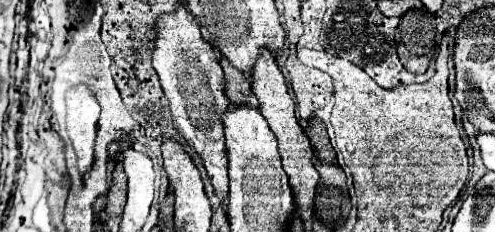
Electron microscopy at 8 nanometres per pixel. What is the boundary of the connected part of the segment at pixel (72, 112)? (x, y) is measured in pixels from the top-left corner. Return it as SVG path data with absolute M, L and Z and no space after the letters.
M85 85L67 93L67 133L77 153L79 171L89 171L93 163L95 133L99 119L99 103Z

